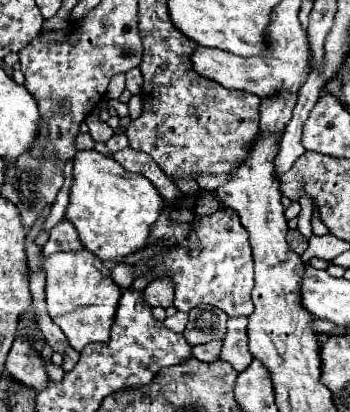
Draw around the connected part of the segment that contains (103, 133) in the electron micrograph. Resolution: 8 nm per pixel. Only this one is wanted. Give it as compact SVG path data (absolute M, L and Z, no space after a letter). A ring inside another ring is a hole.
M96 111L96 113L90 113L90 115L86 117L86 123L88 123L88 127L90 127L90 135L92 135L94 141L106 143L106 141L114 135L114 131L112 131L112 127L110 127L108 123L98 121L98 111Z

